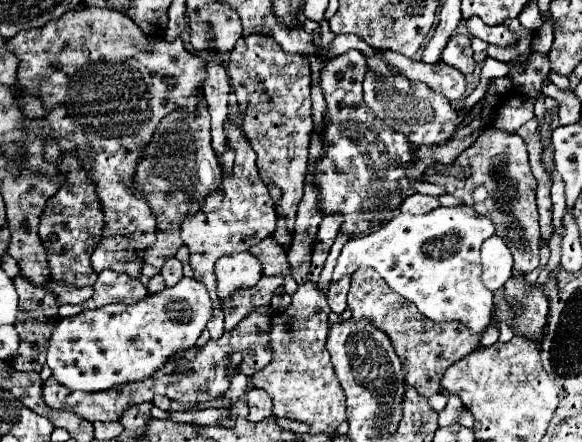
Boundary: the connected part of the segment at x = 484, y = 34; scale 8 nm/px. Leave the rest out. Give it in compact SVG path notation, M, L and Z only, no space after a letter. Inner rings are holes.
M475 16L467 20L467 28L469 28L469 32L473 36L485 40L487 44L495 44L495 46L501 46L501 48L515 46L517 40L519 40L515 36L515 32L511 32L507 26L503 26L503 24L501 26L487 26L479 18L475 18Z

